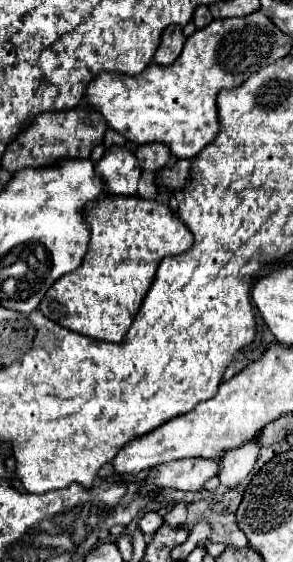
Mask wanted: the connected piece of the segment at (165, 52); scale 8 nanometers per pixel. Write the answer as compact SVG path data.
M168 26L162 32L162 40L160 40L160 46L154 54L154 62L162 64L162 66L172 64L180 56L180 52L184 48L184 42L186 42L186 36L182 34L182 28Z

